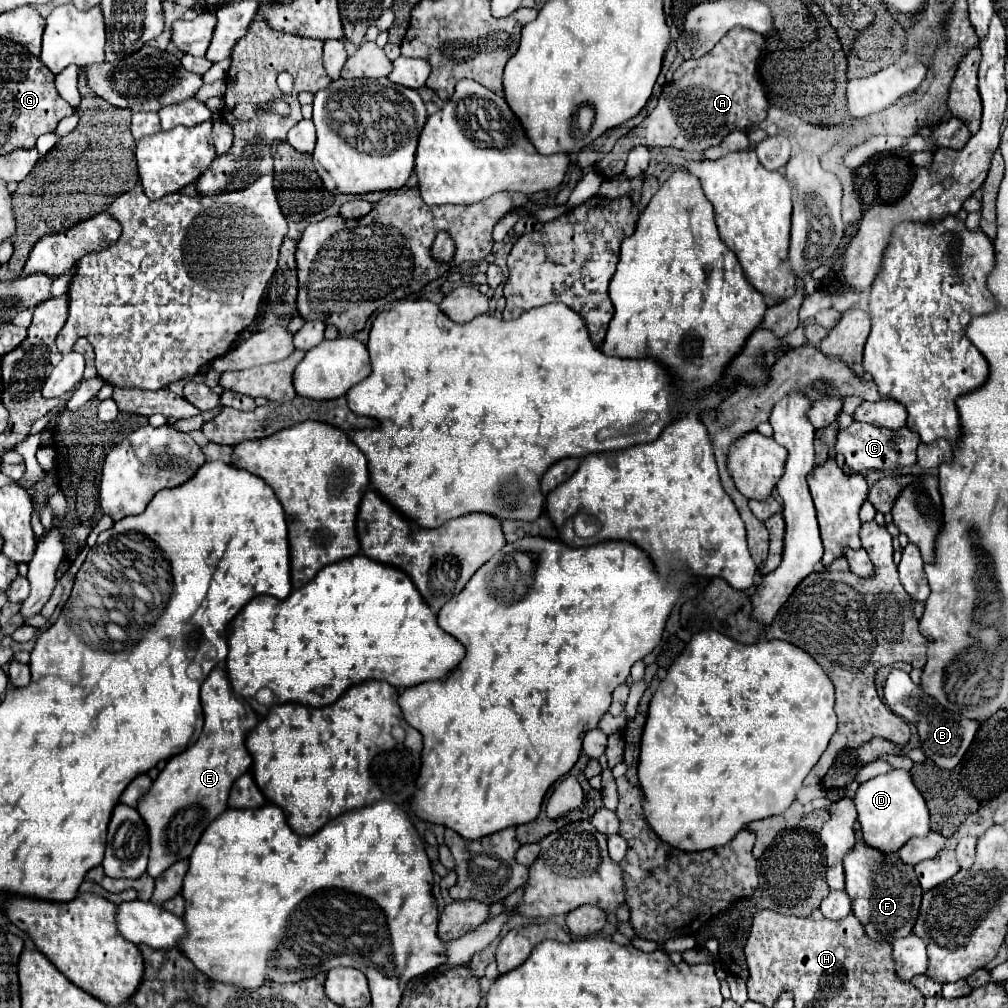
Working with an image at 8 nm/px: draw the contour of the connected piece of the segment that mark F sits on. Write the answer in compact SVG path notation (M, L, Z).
M857 842L843 860L845 892L851 898L853 914L863 924L867 936L875 942L909 936L919 916L923 890L917 882L913 866L903 864L897 854L881 854L879 850Z

